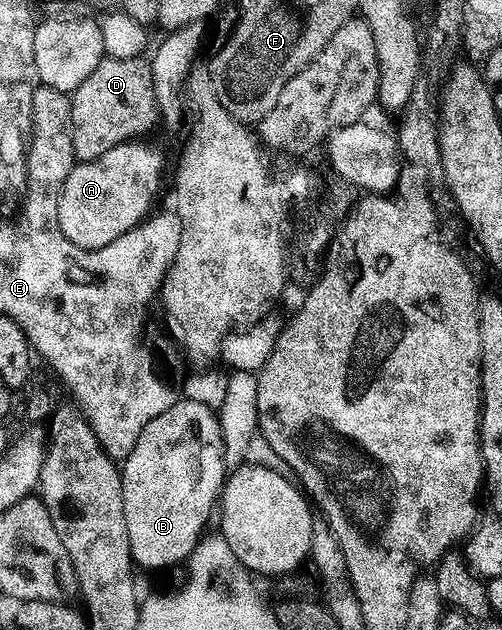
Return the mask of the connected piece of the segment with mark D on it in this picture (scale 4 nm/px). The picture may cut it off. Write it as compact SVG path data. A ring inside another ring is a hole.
M105 58L100 65L71 93L72 105L72 145L77 161L97 160L106 150L114 150L114 146L129 143L139 132L144 132L154 120L154 101L152 99L152 82L147 67L139 64L139 59L116 60Z

